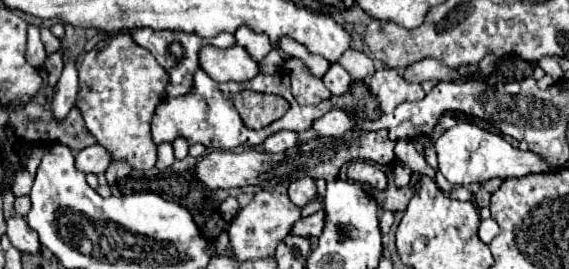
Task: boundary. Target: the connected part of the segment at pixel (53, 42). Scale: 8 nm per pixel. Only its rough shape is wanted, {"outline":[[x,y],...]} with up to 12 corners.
{"outline":[[42,27],[42,43],[46,53],[60,51],[60,39]]}

